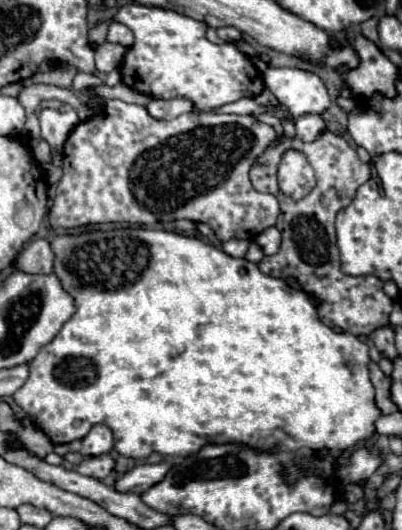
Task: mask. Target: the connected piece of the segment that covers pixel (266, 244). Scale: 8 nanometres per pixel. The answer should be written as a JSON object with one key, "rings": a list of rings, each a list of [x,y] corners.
{"rings":[[[276,226],[266,228],[264,232],[260,232],[260,234],[254,238],[254,242],[262,248],[262,252],[264,252],[266,256],[276,254],[278,248],[280,248],[280,232],[278,232]]]}

